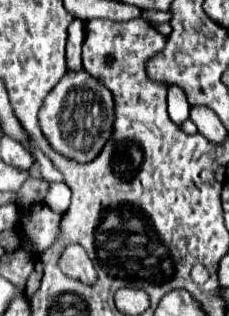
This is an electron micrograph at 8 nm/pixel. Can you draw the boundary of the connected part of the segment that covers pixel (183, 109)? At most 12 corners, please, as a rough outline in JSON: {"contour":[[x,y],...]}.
{"contour":[[180,86],[168,88],[168,114],[182,124],[190,104]]}

